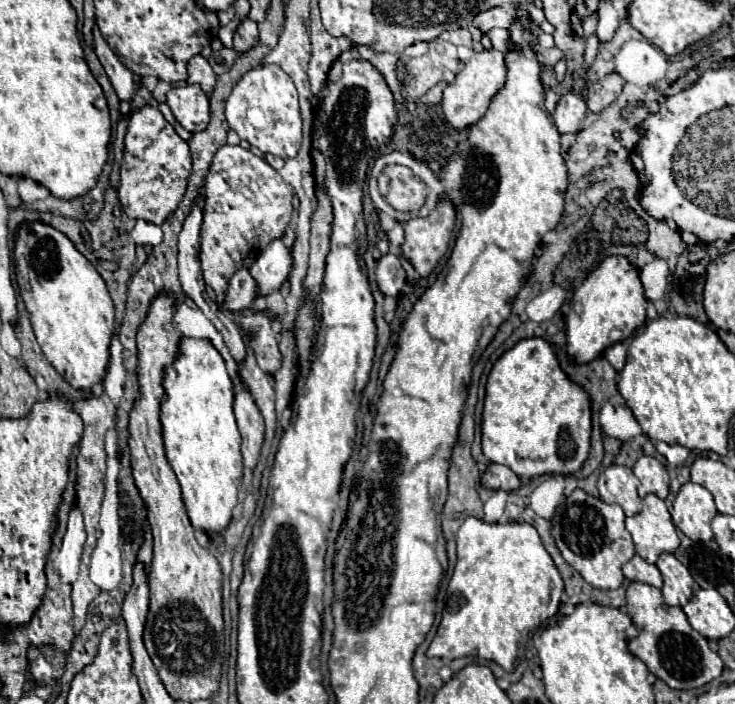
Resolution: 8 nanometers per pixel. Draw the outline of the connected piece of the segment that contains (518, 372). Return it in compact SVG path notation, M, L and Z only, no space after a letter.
M524 339L492 367L482 409L482 451L490 463L510 467L522 481L536 475L578 473L590 451L590 397L560 369L546 341Z

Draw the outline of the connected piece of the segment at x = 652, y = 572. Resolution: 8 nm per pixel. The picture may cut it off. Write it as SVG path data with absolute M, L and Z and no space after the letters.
M634 555L626 565L624 565L624 575L630 581L640 581L640 583L648 583L652 587L662 587L662 575L658 571L656 565L646 563L642 557Z

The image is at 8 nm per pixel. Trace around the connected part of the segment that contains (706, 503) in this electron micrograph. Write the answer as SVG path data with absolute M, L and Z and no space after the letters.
M692 481L684 483L672 503L674 525L692 541L710 541L710 521L716 517L716 505L712 493Z

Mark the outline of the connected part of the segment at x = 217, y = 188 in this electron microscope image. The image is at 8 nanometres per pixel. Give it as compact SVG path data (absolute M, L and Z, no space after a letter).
M224 145L216 151L204 183L208 205L204 207L204 225L200 231L200 267L206 285L216 293L222 305L230 277L240 267L250 267L268 241L282 237L292 217L292 193L282 177L258 155L244 147Z

